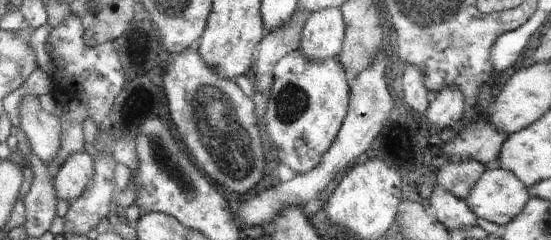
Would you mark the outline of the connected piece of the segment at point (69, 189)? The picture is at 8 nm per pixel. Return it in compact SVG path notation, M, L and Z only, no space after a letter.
M86 153L73 154L65 160L56 174L57 194L61 200L70 203L91 186L95 178L94 159Z

